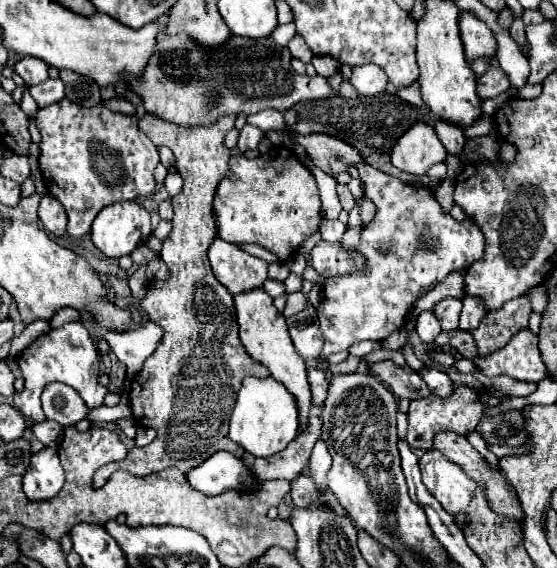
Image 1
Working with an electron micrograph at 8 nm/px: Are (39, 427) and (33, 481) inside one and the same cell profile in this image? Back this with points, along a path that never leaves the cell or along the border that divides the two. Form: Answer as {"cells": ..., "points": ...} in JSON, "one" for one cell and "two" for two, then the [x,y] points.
{"cells":"two","points":[[45,447],[52,447],[57,449]]}

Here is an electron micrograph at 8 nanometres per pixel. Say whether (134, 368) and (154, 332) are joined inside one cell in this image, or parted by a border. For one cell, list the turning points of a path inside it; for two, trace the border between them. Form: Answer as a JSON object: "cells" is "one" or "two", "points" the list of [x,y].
{"cells":"one","points":[[140,349]]}

